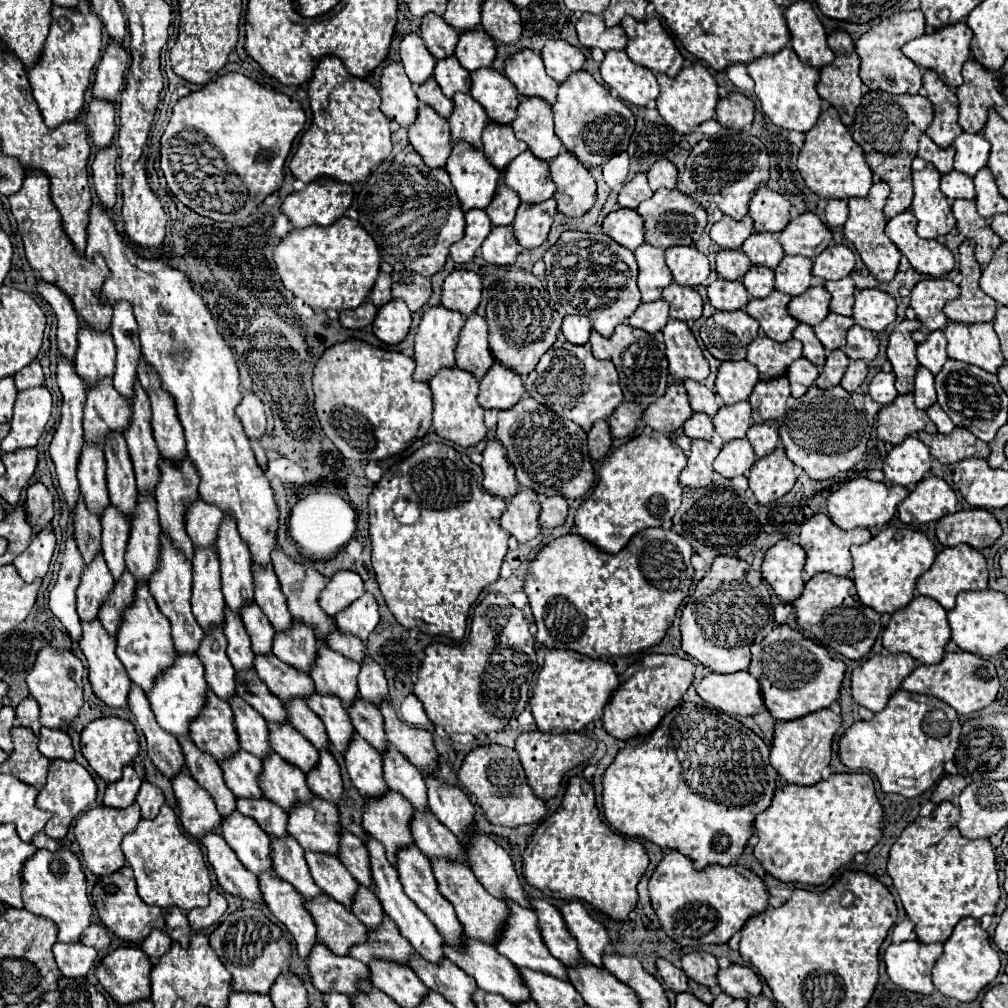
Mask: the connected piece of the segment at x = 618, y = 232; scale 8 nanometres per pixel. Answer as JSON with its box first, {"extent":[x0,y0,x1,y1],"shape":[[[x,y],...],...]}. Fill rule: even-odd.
{"extent":[602,209,644,251],"shape":[[[634,209],[612,211],[602,223],[602,231],[630,251],[644,243],[644,221]]]}

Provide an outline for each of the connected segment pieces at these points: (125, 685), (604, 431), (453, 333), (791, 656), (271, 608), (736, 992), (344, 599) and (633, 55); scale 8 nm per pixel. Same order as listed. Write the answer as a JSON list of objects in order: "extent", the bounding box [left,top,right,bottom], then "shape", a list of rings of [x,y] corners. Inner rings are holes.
[{"extent":[80,619,130,707],"shape":[[[98,619],[94,621],[84,621],[82,623],[82,637],[80,637],[80,649],[88,661],[88,667],[90,667],[90,673],[88,673],[88,679],[92,683],[92,689],[94,693],[98,695],[98,699],[102,699],[106,705],[110,707],[126,707],[128,703],[128,691],[130,691],[130,679],[120,663],[120,659],[116,657],[114,649],[116,649],[116,637],[112,637]]]},{"extent":[588,421,612,461],"shape":[[[596,421],[594,427],[588,431],[588,447],[590,447],[590,457],[594,461],[600,461],[610,453],[612,435],[606,421]]]},{"extent":[414,305,464,383],"shape":[[[442,305],[438,307],[428,307],[418,329],[416,329],[416,345],[414,345],[414,361],[416,361],[416,371],[414,379],[428,383],[432,375],[436,375],[444,367],[456,367],[454,361],[454,349],[458,343],[458,333],[464,327],[464,317],[456,311],[448,311]]]},{"extent":[748,625,846,721],"shape":[[[778,625],[768,633],[764,641],[752,645],[750,649],[752,663],[748,671],[752,673],[752,677],[758,679],[764,705],[776,721],[800,719],[808,713],[830,707],[834,701],[840,699],[840,687],[846,673],[844,661],[834,653],[830,659],[828,651],[818,647],[814,641],[806,639],[800,631],[790,629],[788,625]],[[800,651],[808,655],[802,661]]]},{"extent":[252,565,292,629],"shape":[[[252,565],[252,575],[254,575],[254,601],[262,607],[266,617],[270,619],[274,629],[288,629],[292,623],[292,615],[286,607],[284,593],[280,591],[280,583],[276,579],[274,569]]]},{"extent":[718,965,762,999],"shape":[[[730,965],[728,969],[718,971],[718,983],[720,989],[736,999],[748,999],[752,995],[760,995],[762,983],[758,975],[744,965]]]},{"extent":[320,571,364,615],"shape":[[[336,571],[320,593],[320,607],[326,615],[336,615],[364,593],[364,581],[356,571]]]},{"extent":[620,17,684,77],"shape":[[[624,17],[620,25],[628,37],[626,53],[636,65],[654,73],[666,73],[668,77],[678,75],[684,59],[660,19],[652,17],[636,21],[632,17]]]}]

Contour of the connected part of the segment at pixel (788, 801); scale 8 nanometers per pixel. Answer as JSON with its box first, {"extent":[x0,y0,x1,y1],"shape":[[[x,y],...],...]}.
{"extent":[754,773,884,885],"shape":[[[834,773],[826,781],[820,781],[812,787],[802,785],[786,785],[778,789],[772,805],[756,817],[756,835],[758,845],[754,847],[754,857],[762,863],[762,867],[784,883],[804,883],[804,885],[824,885],[840,867],[854,861],[856,853],[870,851],[882,839],[882,823],[884,809],[876,797],[874,783],[866,773]]]}

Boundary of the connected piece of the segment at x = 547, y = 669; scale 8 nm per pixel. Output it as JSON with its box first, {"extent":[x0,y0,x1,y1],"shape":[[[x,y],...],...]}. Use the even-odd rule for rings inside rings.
{"extent":[530,649,618,733],"shape":[[[548,649],[530,697],[530,709],[536,719],[538,731],[544,733],[582,731],[590,721],[602,717],[602,709],[610,701],[616,687],[618,675],[610,663],[590,659],[568,649]]]}

